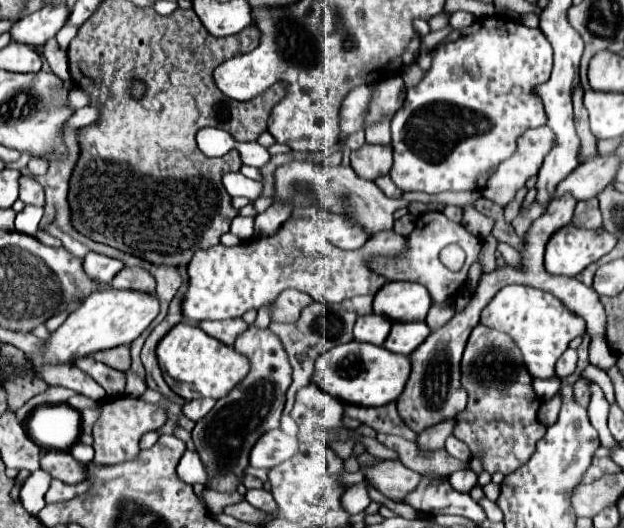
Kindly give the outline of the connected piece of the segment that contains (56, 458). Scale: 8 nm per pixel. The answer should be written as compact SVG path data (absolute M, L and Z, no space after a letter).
M44 451L40 459L40 467L48 471L54 479L60 479L62 483L68 485L86 479L82 463L76 461L68 451Z

